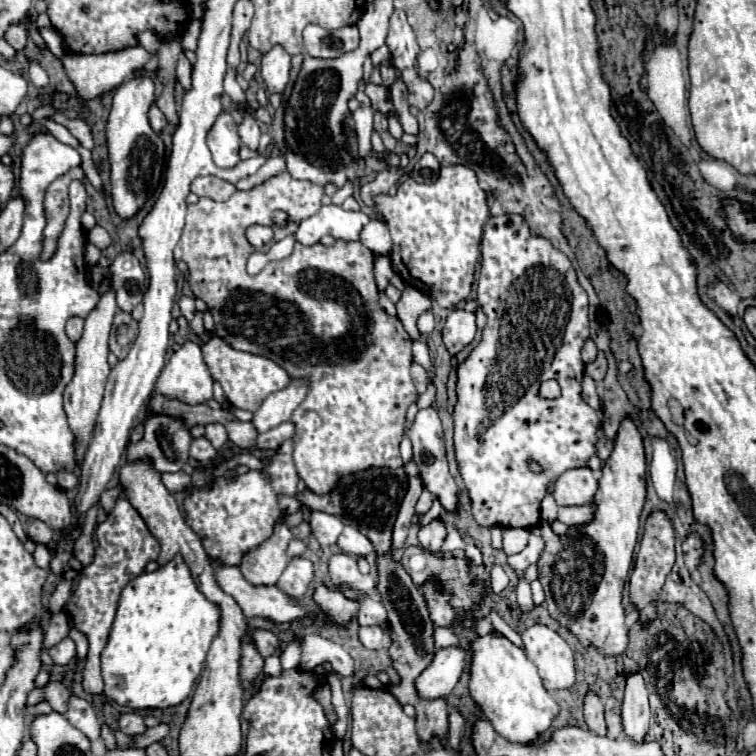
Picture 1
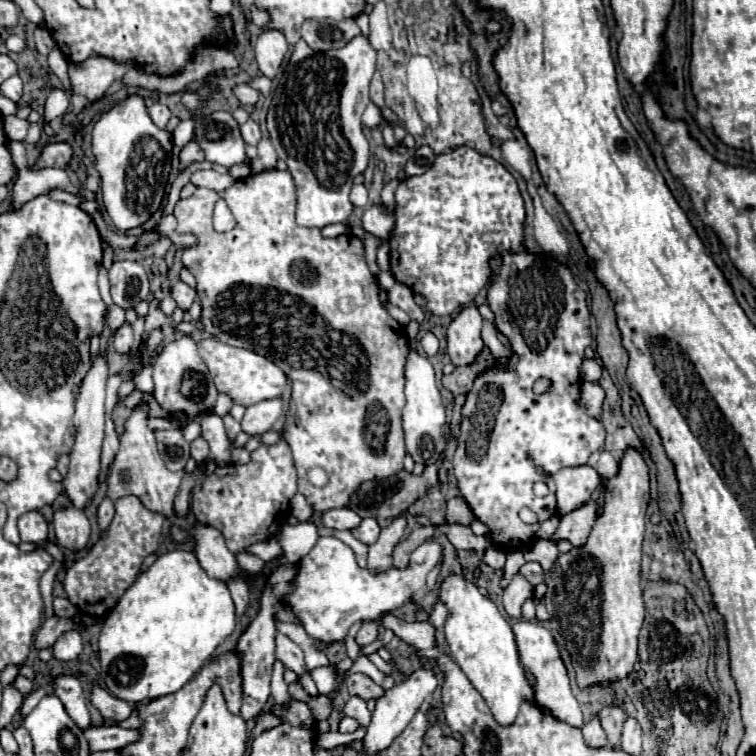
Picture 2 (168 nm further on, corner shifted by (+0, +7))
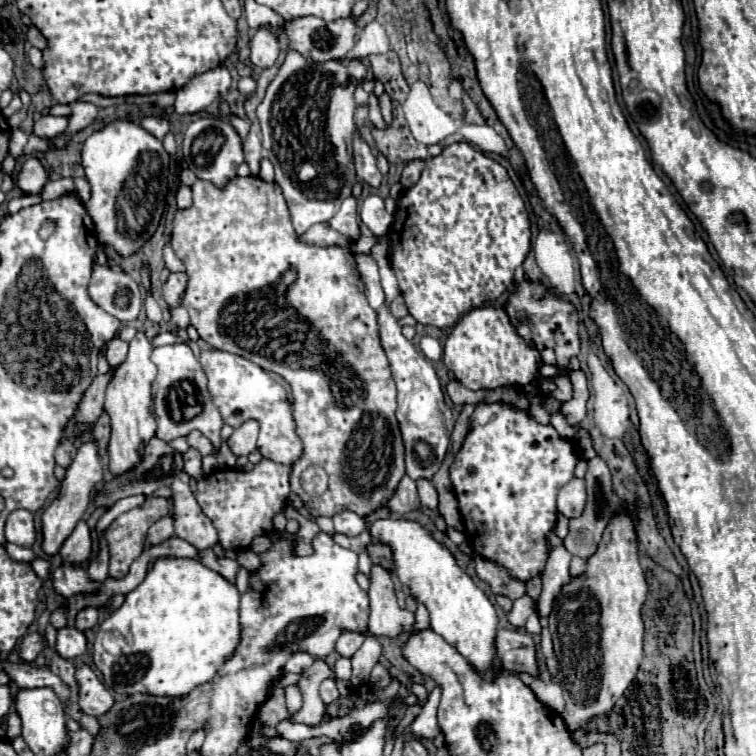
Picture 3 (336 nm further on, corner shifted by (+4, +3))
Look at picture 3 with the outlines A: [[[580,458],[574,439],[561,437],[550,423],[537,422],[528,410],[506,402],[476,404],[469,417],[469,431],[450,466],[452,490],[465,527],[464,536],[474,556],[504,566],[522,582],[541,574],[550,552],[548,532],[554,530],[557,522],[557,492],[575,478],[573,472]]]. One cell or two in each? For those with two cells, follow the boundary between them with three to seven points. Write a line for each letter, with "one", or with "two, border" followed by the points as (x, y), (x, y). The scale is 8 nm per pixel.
A: one

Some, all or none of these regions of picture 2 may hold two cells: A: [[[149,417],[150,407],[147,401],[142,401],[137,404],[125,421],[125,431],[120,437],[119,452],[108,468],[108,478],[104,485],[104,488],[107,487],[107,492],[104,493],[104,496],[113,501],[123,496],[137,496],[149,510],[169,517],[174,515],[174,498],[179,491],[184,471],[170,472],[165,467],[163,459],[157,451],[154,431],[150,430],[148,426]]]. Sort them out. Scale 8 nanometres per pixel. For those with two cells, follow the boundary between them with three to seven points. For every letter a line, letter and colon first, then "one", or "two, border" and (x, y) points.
A: one

